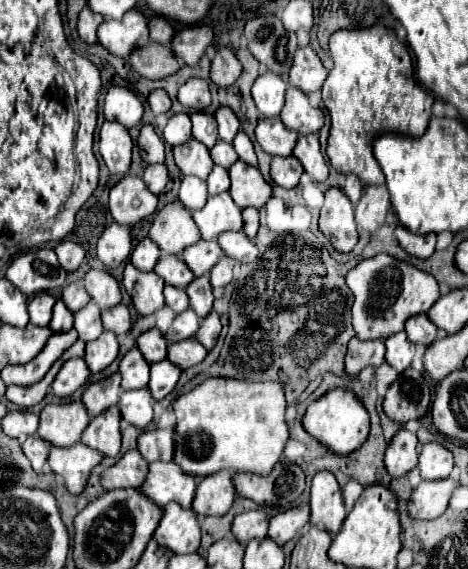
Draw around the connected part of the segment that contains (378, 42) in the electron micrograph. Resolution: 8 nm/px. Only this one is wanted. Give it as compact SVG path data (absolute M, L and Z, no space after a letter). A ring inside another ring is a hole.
M374 24L358 30L338 30L330 36L334 68L322 86L322 102L330 114L326 156L342 174L356 174L362 184L384 184L372 154L372 142L384 132L422 136L428 128L434 98L414 80L412 56L394 30Z

